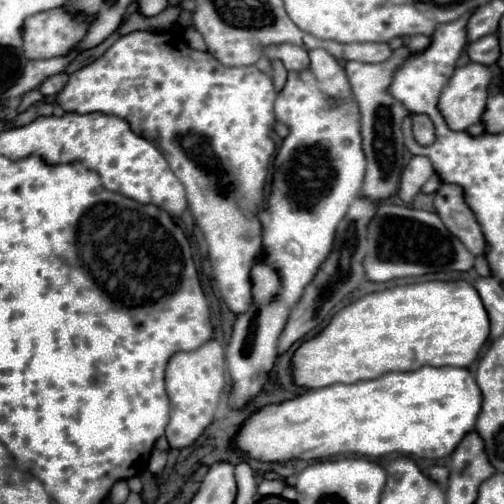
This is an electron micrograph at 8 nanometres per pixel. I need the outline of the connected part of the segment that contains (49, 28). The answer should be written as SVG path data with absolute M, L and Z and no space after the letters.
M44 11L32 15L24 31L24 55L26 59L50 59L64 55L68 47L74 47L88 31L88 23L76 23L68 19L64 11Z

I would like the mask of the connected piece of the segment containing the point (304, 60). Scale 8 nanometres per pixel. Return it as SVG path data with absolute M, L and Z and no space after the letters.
M280 45L280 47L268 47L266 51L268 59L280 59L288 71L304 71L310 67L308 51L296 45Z

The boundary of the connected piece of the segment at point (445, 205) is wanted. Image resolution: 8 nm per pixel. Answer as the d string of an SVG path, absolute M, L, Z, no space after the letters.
M442 183L436 191L434 207L448 231L452 231L452 235L456 235L464 243L464 247L472 251L472 255L484 255L486 241L482 229L474 219L470 207L464 203L460 187Z

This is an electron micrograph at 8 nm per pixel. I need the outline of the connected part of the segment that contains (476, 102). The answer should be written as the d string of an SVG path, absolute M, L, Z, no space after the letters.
M468 63L458 67L440 95L440 111L454 131L466 131L486 111L488 87L494 75L486 65Z

